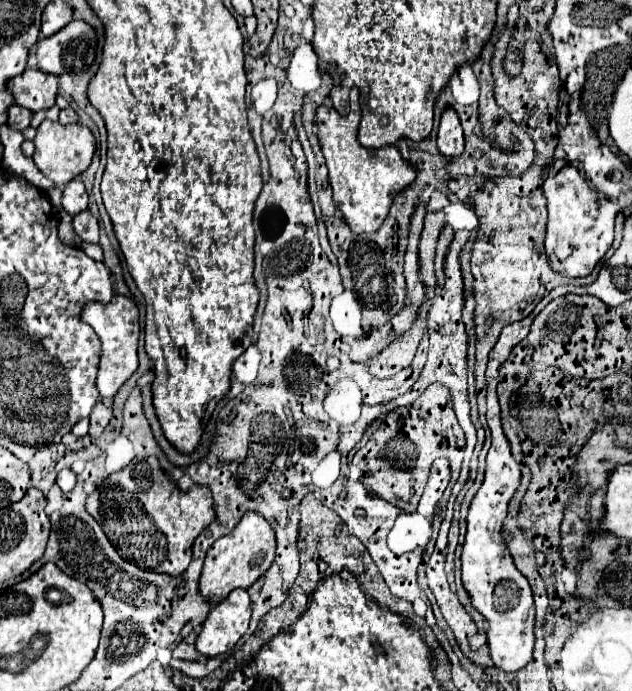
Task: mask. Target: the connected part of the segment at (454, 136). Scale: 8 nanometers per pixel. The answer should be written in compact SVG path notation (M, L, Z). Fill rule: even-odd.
M449 106L443 110L441 116L441 126L439 126L439 138L437 146L443 156L459 156L463 152L463 128L459 122L457 112Z

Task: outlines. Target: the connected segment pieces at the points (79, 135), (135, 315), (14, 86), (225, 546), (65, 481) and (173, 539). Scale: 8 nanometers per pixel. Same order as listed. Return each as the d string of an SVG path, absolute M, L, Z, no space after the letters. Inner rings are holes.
M43 120L37 128L37 136L33 142L35 142L35 154L33 154L35 164L47 178L55 182L57 188L63 188L69 180L83 174L89 168L91 158L95 154L95 136L83 124L63 126L53 120Z
M115 294L111 302L91 302L85 304L81 310L81 320L89 324L95 334L99 336L103 344L101 364L99 364L99 376L97 376L97 388L103 398L115 396L117 390L135 374L139 362L137 362L137 342L139 342L139 310L135 302L123 294Z
M27 68L23 74L11 78L7 82L7 88L11 90L19 106L37 112L55 106L57 82L59 78L55 74L47 74L37 68Z
M247 512L243 520L225 536L215 540L215 544L207 550L205 566L199 578L199 592L205 600L221 600L235 588L249 588L259 576L267 572L271 560L275 558L275 534L267 520L263 520L257 512Z
M61 470L57 474L57 486L63 490L63 492L69 492L75 488L75 474L71 470Z
M155 456L145 460L135 458L125 470L109 474L101 486L87 496L87 512L101 524L107 538L117 546L117 552L125 546L121 554L133 556L133 560L137 558L139 568L171 576L187 570L195 538L215 518L211 490L207 486L193 486L191 490L177 488L161 470Z

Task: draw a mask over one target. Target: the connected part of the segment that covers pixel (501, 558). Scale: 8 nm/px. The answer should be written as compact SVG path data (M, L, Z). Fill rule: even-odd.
M539 302L527 318L505 326L499 334L497 344L489 352L489 364L487 364L487 376L485 376L487 378L485 396L487 396L487 424L489 424L493 440L491 440L491 448L487 454L485 480L469 504L467 534L465 534L465 542L463 542L463 554L461 554L463 586L471 598L473 608L477 612L481 612L489 624L487 640L489 640L491 658L493 658L495 666L505 672L517 672L523 666L527 666L531 660L533 642L535 642L535 636L533 636L535 612L531 612L531 610L535 610L535 606L533 606L533 594L527 584L527 578L515 568L513 558L501 538L501 526L507 516L507 504L519 486L521 470L519 470L519 464L511 458L509 442L501 428L501 410L499 410L495 386L499 382L499 366L503 364L503 360L507 360L513 346L517 346L529 334L529 326L543 306L545 304Z

